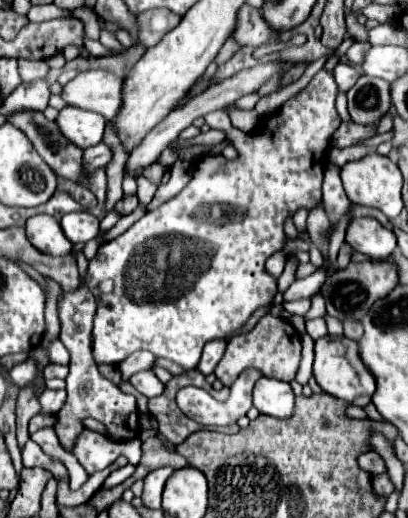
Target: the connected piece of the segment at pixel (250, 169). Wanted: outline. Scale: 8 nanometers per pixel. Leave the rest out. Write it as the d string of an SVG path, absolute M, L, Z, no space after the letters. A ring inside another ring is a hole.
M318 71L312 81L288 99L276 113L262 117L260 133L240 131L240 135L244 135L244 143L236 145L236 159L230 161L224 155L202 157L202 163L196 165L190 183L176 197L140 217L114 241L98 247L98 253L90 259L84 277L84 285L92 291L98 303L92 331L94 359L98 363L118 365L134 351L146 349L156 357L182 365L184 369L194 369L208 341L226 337L242 327L258 307L272 303L276 295L276 281L266 273L264 263L286 243L284 221L294 217L300 207L306 211L312 211L314 207L324 209L322 179L326 153L330 149L330 139L340 125L340 117L334 107L336 95L338 85L332 71ZM164 239L184 239L174 245L176 251L186 249L182 261L172 261L172 245ZM154 241L162 241L164 251L170 247L168 261L164 265L154 265Z

